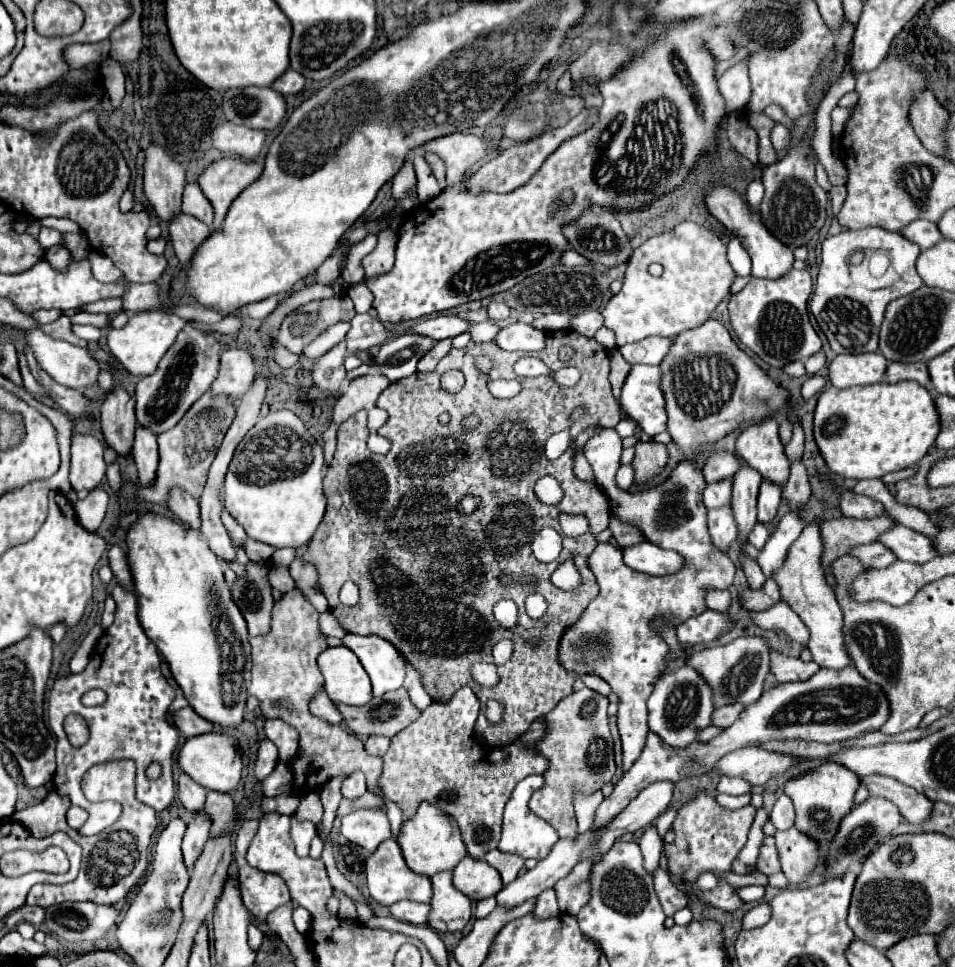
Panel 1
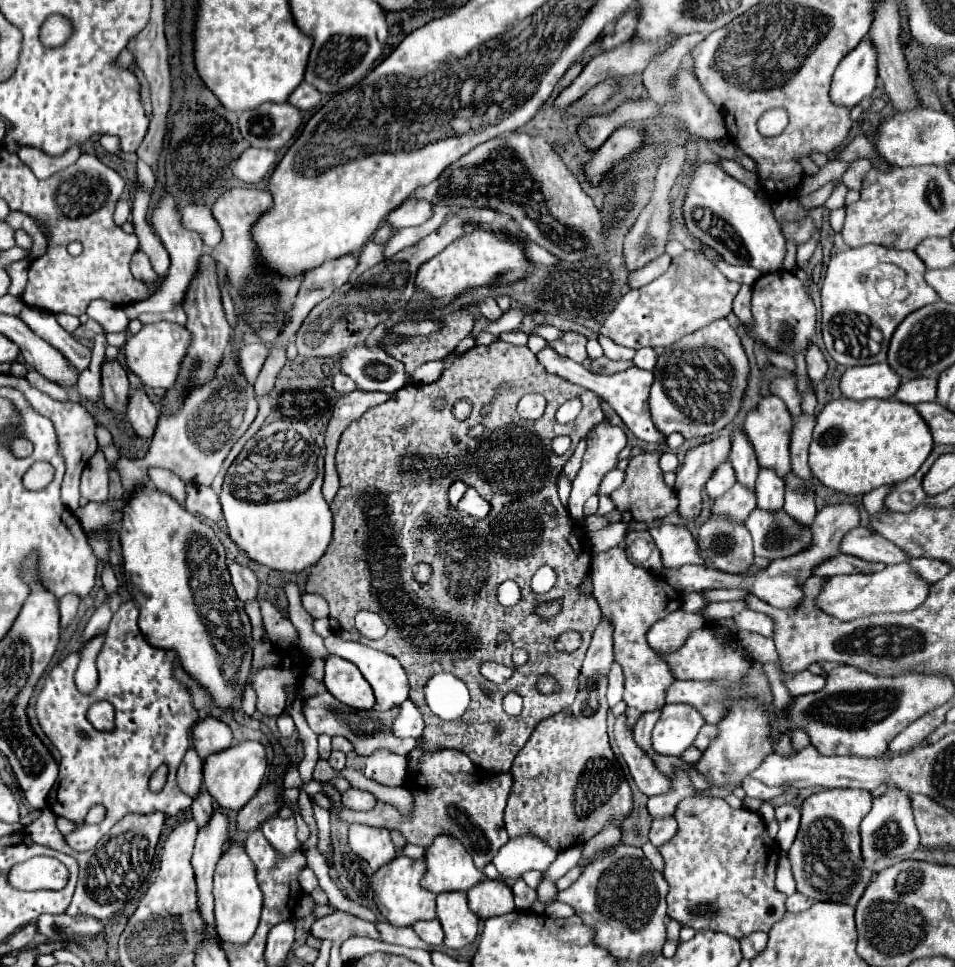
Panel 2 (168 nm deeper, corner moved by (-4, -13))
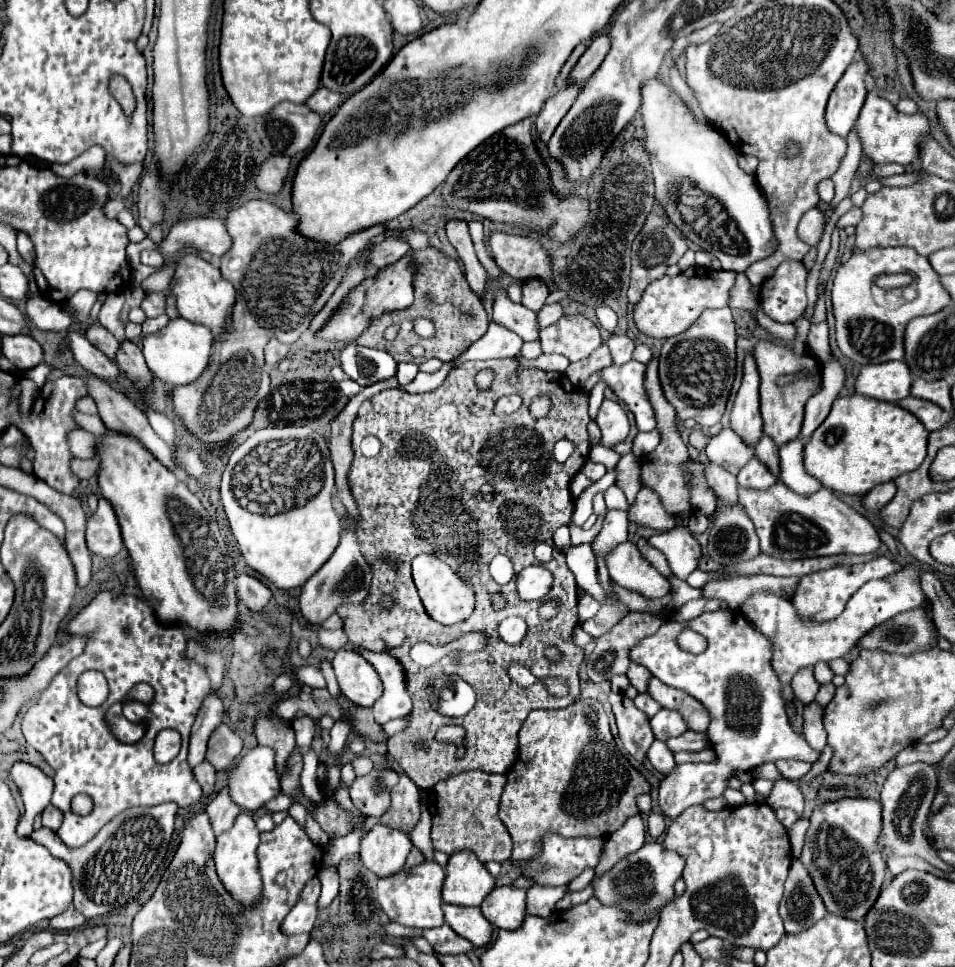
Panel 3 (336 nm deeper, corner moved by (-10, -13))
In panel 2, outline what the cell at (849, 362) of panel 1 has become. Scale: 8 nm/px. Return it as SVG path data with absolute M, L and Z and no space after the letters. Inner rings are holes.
M876 363L866 367L848 367L842 375L840 389L844 397L862 399L890 399L900 385L900 375L890 369L888 363Z

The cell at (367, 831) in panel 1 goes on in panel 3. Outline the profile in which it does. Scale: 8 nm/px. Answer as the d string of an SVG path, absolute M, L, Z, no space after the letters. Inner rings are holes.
M376 823L360 843L362 863L378 877L388 877L404 867L412 843L404 831Z

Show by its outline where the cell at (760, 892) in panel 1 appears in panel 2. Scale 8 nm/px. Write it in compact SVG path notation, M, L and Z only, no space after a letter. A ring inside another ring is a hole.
M794 893L794 895L790 895L790 897L786 899L786 909L788 909L790 913L798 913L798 911L806 911L812 903L814 903L814 901L808 899L808 897L804 897L802 893Z

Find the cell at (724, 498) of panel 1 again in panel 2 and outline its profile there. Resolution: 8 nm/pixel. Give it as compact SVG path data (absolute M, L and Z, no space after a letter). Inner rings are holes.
M722 463L718 469L714 469L714 475L708 479L706 483L706 493L710 495L710 499L718 499L722 497L732 485L736 483L736 475L734 469L730 467L730 463Z

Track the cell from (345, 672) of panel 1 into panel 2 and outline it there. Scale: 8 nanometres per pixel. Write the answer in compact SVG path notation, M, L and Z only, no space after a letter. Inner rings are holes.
M330 655L326 659L326 689L342 703L354 709L372 709L374 693L370 683L364 679L360 669L342 657Z

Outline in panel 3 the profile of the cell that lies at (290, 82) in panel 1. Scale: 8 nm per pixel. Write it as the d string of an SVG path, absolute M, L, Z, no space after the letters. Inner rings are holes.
M318 87L310 97L308 97L308 101L306 101L306 105L312 109L312 111L316 111L316 113L320 113L320 115L326 115L326 113L334 113L338 107L340 107L340 95L336 95L334 91L328 91L326 87Z

